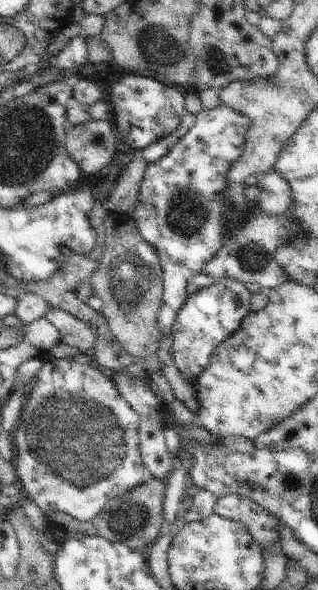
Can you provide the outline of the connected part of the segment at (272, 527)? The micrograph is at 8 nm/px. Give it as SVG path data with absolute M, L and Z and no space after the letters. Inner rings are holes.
M243 494L224 495L216 501L214 513L243 522L264 551L271 544L279 544L278 517L250 497Z

